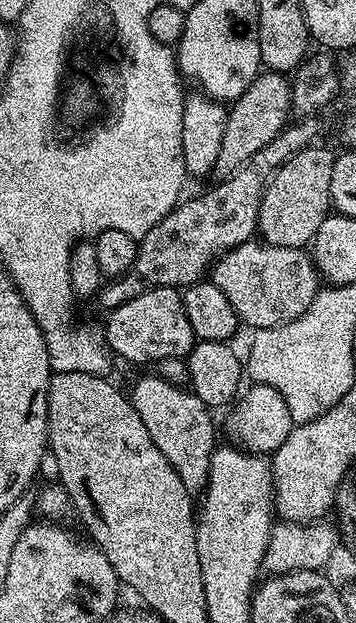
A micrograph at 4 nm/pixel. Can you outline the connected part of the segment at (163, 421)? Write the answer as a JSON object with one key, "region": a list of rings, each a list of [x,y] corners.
{"region":[[[161,376],[139,377],[127,395],[139,418],[143,418],[151,442],[159,446],[159,454],[163,454],[163,458],[171,462],[175,474],[179,474],[179,482],[187,486],[190,494],[204,493],[205,483],[209,481],[209,459],[213,457],[215,447],[211,409],[188,387],[180,388]]]}

